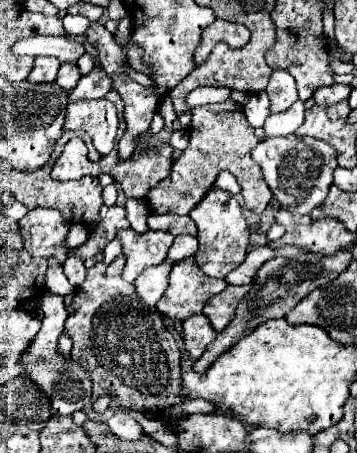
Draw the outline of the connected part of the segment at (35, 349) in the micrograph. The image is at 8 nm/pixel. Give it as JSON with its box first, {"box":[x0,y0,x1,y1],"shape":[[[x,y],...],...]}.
{"box":[19,291,91,415],"shape":[[[47,291],[39,299],[39,309],[45,313],[43,327],[33,337],[31,345],[21,355],[19,363],[23,365],[23,371],[25,371],[23,375],[29,377],[33,381],[33,385],[37,385],[37,389],[41,389],[49,397],[53,415],[73,415],[75,411],[83,409],[91,401],[91,377],[89,377],[87,365],[83,361],[75,361],[73,357],[63,357],[57,351],[59,337],[61,337],[61,331],[63,331],[63,323],[65,323],[65,317],[67,317],[63,297]]]}

